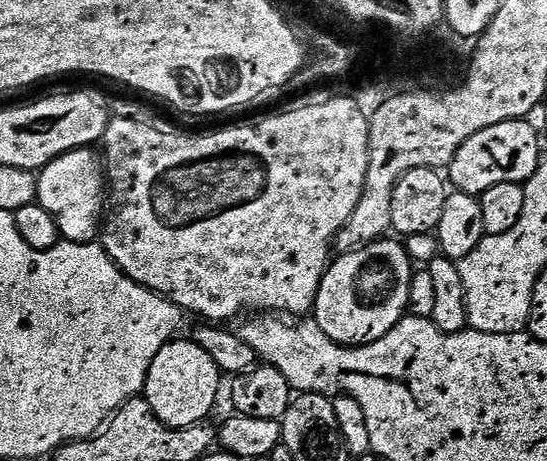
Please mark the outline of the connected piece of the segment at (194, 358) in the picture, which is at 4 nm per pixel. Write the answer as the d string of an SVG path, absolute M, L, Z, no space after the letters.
M174 339L167 342L159 351L159 355L155 355L145 380L143 394L145 400L151 403L155 415L159 415L161 422L170 425L172 429L189 429L192 425L202 424L208 418L205 416L217 405L217 396L221 393L221 380L223 380L222 371L215 363L215 359L211 359L211 355L203 351L203 347L199 347L192 339L181 340Z

